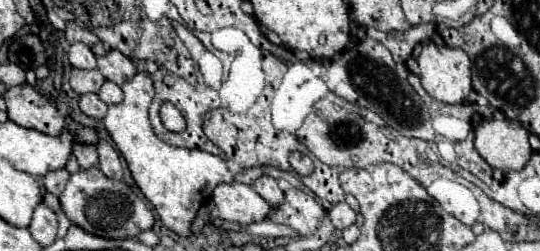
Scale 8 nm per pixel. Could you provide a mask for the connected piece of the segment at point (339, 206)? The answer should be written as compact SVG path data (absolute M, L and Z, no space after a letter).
M346 201L332 205L332 209L328 211L328 217L330 217L330 221L334 223L336 229L346 229L346 227L354 225L354 221L356 221L356 213L348 207Z

